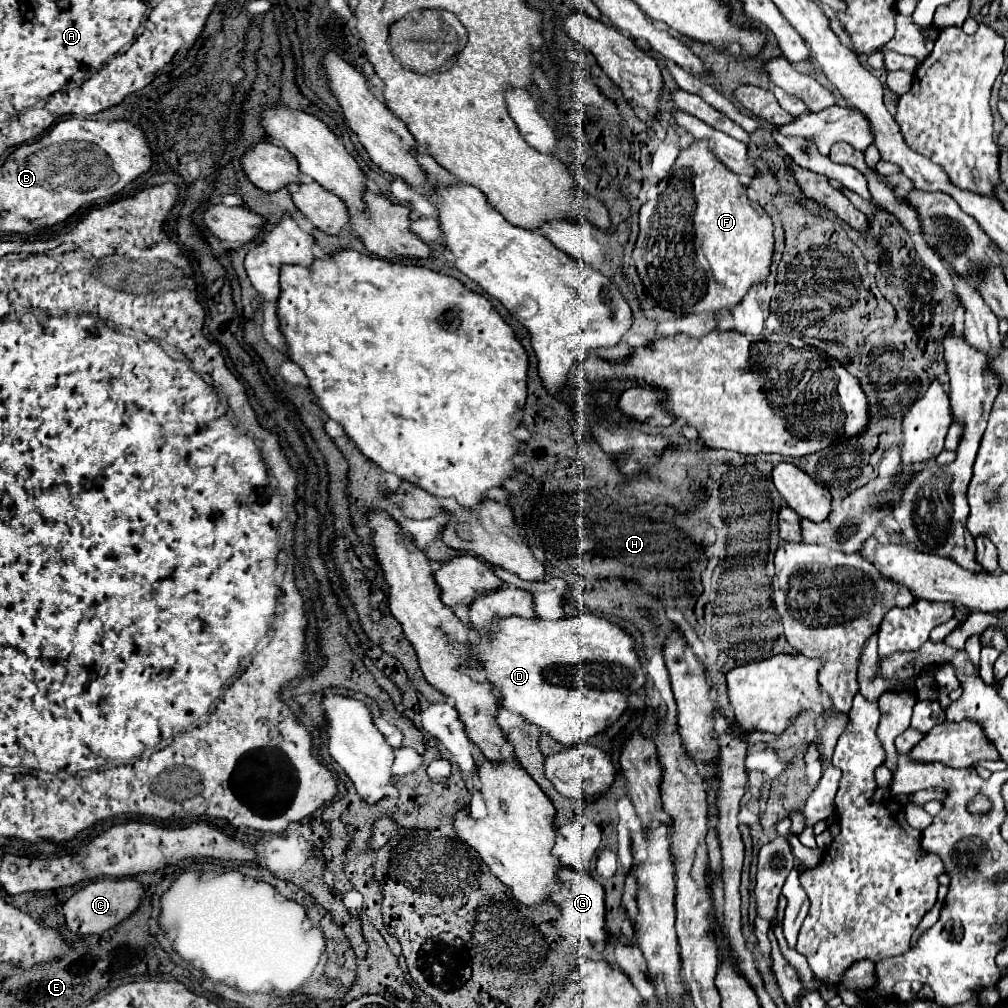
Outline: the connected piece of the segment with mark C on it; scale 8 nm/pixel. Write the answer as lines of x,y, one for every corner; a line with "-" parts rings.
100,879
82,887
64,903
64,917
68,929
74,933
80,935
104,933
120,925
124,919
128,919
140,907
142,899
144,899
144,885
136,879

